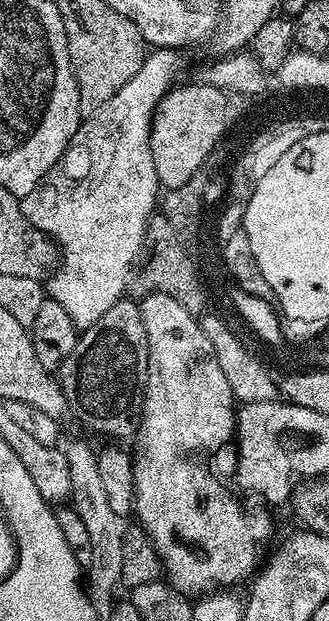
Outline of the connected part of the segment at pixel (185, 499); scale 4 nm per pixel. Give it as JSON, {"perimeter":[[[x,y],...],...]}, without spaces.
{"perimeter":[[[161,293],[143,294],[139,298],[138,304],[142,315],[142,327],[146,327],[146,335],[148,336],[148,379],[144,382],[144,407],[140,411],[140,427],[134,434],[136,453],[134,449],[132,471],[134,473],[134,499],[136,500],[134,506],[135,520],[153,543],[153,547],[160,557],[163,576],[168,584],[174,586],[179,593],[203,595],[221,587],[236,587],[239,581],[246,580],[245,582],[247,582],[257,572],[258,566],[256,567],[256,564],[259,563],[260,556],[263,555],[264,548],[267,547],[268,540],[272,537],[272,521],[264,513],[247,513],[240,506],[239,499],[235,497],[237,494],[231,488],[228,490],[218,478],[211,477],[208,474],[207,467],[196,458],[203,449],[212,449],[215,445],[226,444],[227,441],[229,444],[233,440],[236,431],[237,410],[234,408],[230,383],[226,383],[226,375],[222,375],[222,367],[218,367],[218,355],[214,355],[214,347],[202,331],[195,313],[186,311],[186,307],[182,307],[182,303],[178,303],[178,299],[170,299],[170,295],[162,295]]]}

